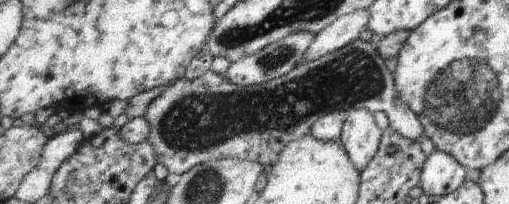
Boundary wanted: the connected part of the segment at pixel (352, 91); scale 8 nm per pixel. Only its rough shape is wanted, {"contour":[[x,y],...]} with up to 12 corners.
{"contour":[[360,39],[242,87],[209,70],[143,117],[182,175],[235,157],[270,170],[326,114],[383,111],[425,135]]}

